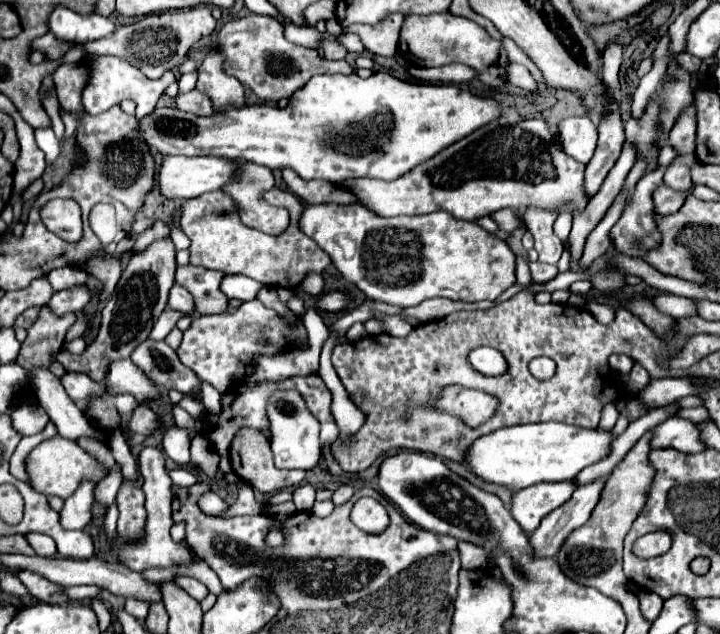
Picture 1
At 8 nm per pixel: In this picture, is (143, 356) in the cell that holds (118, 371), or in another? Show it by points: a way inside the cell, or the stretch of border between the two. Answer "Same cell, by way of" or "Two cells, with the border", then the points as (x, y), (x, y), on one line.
Two cells, with the border (130, 359), (135, 363), (135, 366), (138, 366), (159, 388)

